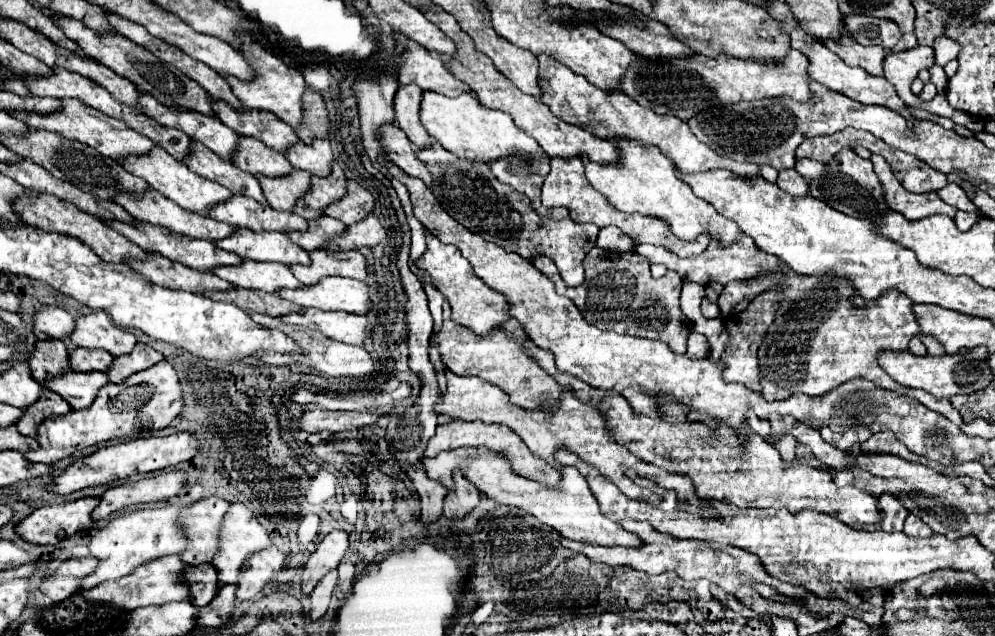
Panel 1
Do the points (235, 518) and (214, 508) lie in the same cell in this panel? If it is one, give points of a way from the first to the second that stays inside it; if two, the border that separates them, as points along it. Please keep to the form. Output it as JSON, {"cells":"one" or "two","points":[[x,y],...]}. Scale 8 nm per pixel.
{"cells":"two","points":[[212,562],[219,549],[220,531],[224,517],[233,504]]}

